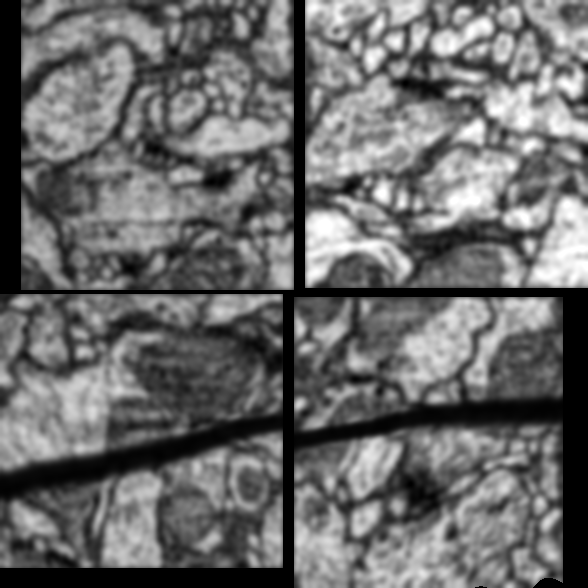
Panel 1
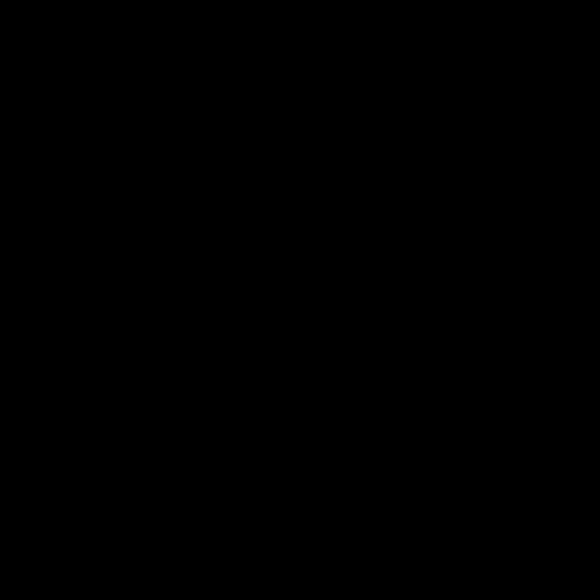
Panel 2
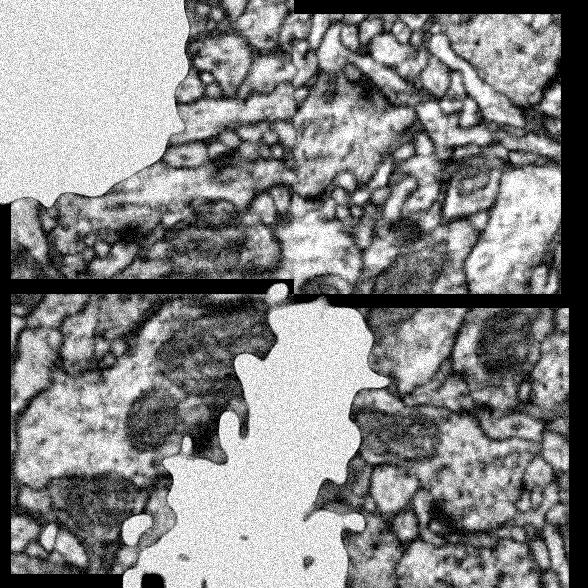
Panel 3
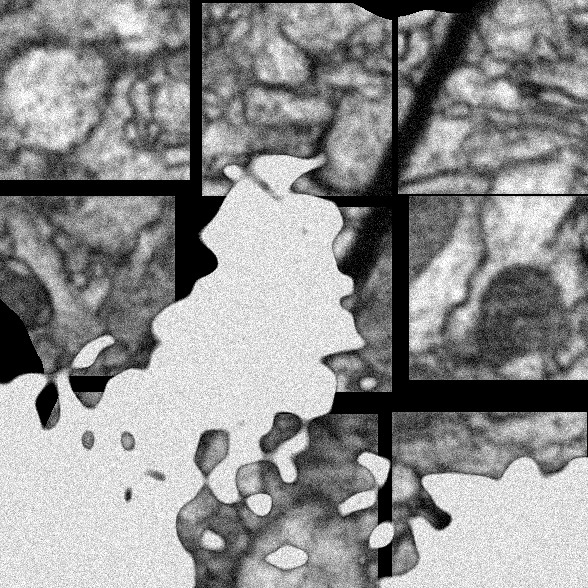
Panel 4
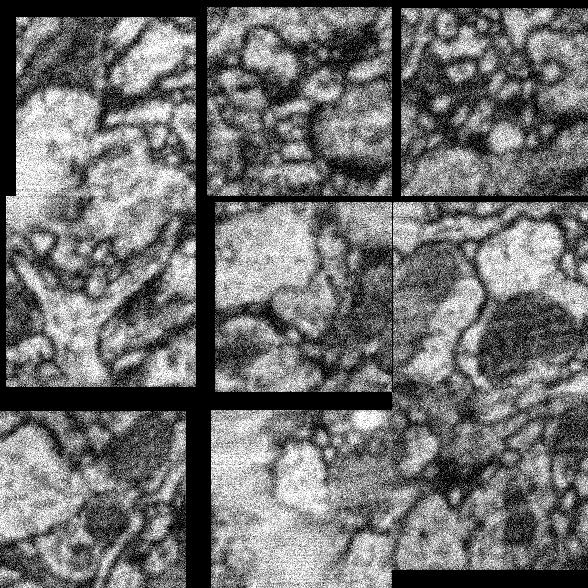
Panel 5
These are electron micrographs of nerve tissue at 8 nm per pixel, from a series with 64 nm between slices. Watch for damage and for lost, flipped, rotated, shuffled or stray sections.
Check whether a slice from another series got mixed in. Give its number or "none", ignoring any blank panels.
none

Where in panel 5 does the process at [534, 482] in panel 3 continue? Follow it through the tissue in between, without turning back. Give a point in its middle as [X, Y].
[527, 438]

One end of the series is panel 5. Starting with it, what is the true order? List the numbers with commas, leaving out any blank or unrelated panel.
5, 4, 1, 3

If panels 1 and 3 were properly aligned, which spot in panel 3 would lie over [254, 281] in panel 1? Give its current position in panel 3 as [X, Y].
[254, 247]

